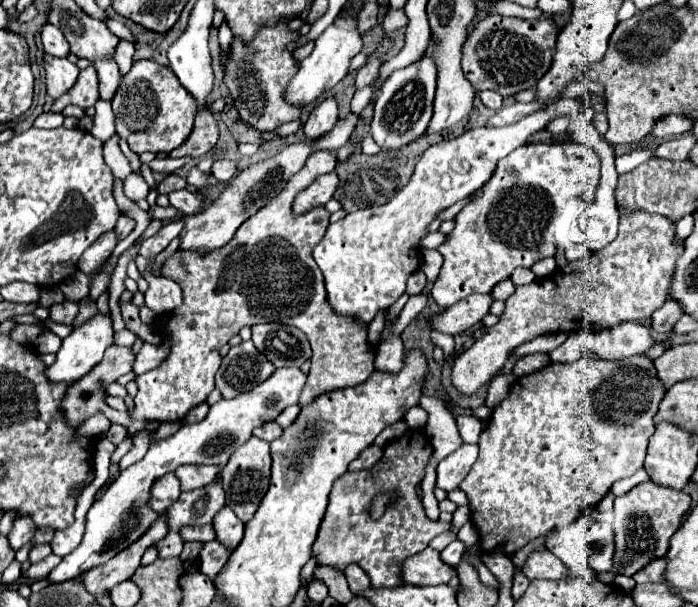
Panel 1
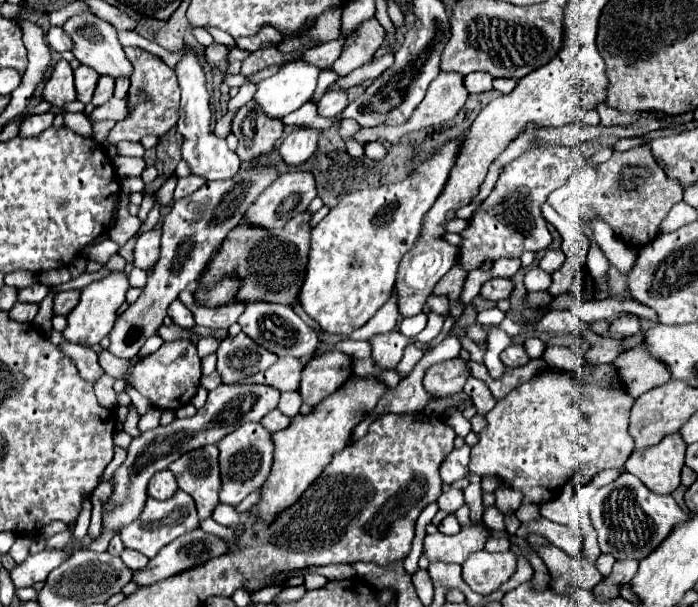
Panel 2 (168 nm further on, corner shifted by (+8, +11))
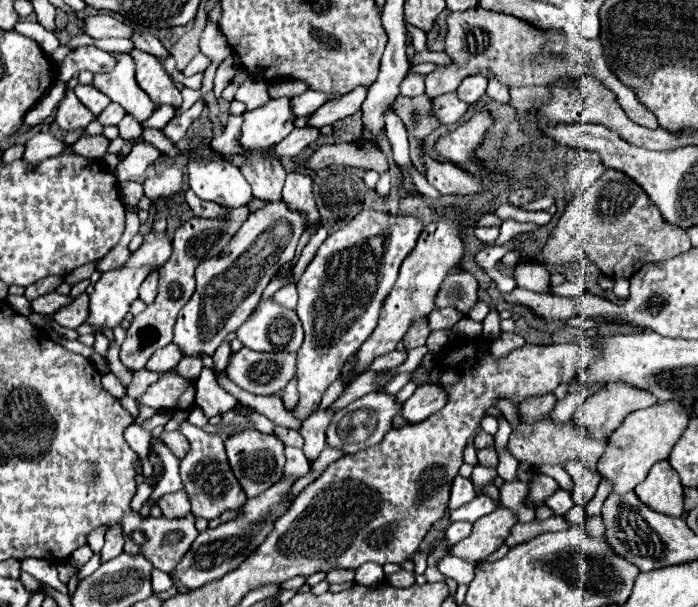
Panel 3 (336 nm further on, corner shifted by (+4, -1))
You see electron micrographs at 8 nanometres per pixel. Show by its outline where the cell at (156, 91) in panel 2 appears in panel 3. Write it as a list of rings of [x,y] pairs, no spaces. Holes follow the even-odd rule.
[[[131,50],[129,54],[135,60],[135,80],[141,90],[145,90],[157,106],[181,106],[181,92],[173,84],[171,76],[165,72],[163,64],[141,50]]]

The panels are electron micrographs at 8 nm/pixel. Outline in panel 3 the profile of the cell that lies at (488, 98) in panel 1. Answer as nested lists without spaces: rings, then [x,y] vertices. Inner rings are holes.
[[[473,74],[473,76],[467,76],[465,80],[461,80],[459,88],[457,88],[457,96],[467,102],[467,104],[473,104],[477,102],[487,90],[487,78],[479,76],[479,74]]]

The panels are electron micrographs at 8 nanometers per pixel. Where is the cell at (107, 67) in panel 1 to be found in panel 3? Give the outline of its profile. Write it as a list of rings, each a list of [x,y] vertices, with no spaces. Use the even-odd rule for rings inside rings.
[[[109,104],[99,116],[97,116],[97,120],[103,124],[103,126],[117,126],[121,120],[123,120],[123,116],[125,116],[125,110],[119,106],[119,104]]]

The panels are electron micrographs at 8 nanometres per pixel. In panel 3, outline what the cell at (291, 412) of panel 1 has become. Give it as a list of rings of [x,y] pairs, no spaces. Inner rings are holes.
[[[361,212],[347,226],[329,234],[327,240],[319,246],[315,258],[307,266],[305,274],[297,282],[299,302],[297,316],[305,330],[305,340],[297,352],[297,388],[299,388],[299,406],[293,410],[293,416],[305,420],[321,402],[323,392],[341,376],[341,368],[349,360],[351,354],[359,350],[359,346],[369,338],[373,328],[377,326],[377,316],[385,296],[391,292],[401,262],[407,258],[409,250],[413,250],[423,226],[415,216],[405,214],[383,214],[383,212]]]

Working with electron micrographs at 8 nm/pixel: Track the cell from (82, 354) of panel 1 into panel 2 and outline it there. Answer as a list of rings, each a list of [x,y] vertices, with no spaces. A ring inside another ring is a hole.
[[[111,272],[107,278],[85,286],[79,304],[73,308],[73,312],[67,314],[67,328],[61,332],[63,338],[71,344],[83,344],[83,346],[99,344],[111,332],[117,320],[117,308],[125,302],[127,290],[129,290],[129,280],[123,272]]]

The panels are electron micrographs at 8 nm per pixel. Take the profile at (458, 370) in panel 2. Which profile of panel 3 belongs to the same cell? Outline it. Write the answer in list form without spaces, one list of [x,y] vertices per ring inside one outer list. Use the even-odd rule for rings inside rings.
[[[437,384],[417,386],[417,390],[413,392],[413,396],[403,402],[401,416],[409,424],[423,422],[427,416],[431,416],[433,412],[441,410],[445,406],[445,400],[447,400],[445,390],[441,386],[437,386]]]

